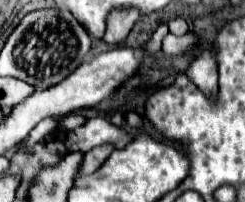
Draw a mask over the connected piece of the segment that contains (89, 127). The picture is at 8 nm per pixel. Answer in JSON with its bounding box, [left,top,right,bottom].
[66,116,132,153]

